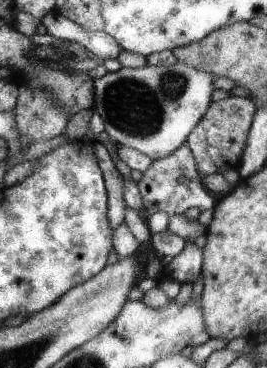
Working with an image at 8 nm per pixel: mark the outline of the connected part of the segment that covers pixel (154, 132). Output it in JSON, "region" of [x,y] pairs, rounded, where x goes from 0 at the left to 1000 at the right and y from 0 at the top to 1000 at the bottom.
{"region":[[[659,166],[633,179],[543,179],[521,185],[468,185],[453,182],[431,196],[397,196],[386,209],[371,215],[341,215],[348,220],[348,307],[367,307],[386,329],[386,356],[393,356],[412,378],[438,394],[483,399],[487,405],[509,408],[517,416],[547,418],[569,438],[596,435],[599,429],[622,427],[640,418],[659,402],[674,402],[693,389],[697,370],[719,348],[749,329],[757,313],[772,302],[779,283],[794,274],[790,253],[801,247],[794,236],[794,220],[809,215],[809,207],[794,201],[727,188],[723,182],[678,174]]]}

